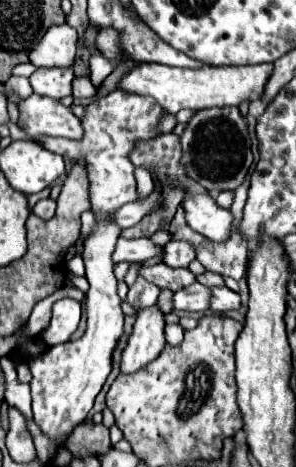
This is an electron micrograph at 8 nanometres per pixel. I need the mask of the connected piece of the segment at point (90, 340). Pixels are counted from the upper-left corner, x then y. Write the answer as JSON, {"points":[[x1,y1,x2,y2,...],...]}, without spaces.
{"points":[[99,228,95,236,85,244,85,278,89,280,87,290,87,330,83,338,73,340,71,344,57,344,43,354,43,358,33,360,31,368,31,396,33,396,33,420,41,432,55,444,55,450,61,448,59,440,67,438,79,424,85,422,89,410,93,408,95,396,101,392,109,372,111,372,111,354,123,334,123,312,121,300,117,296,117,280,113,276,111,252,115,240,119,238,119,228]]}

